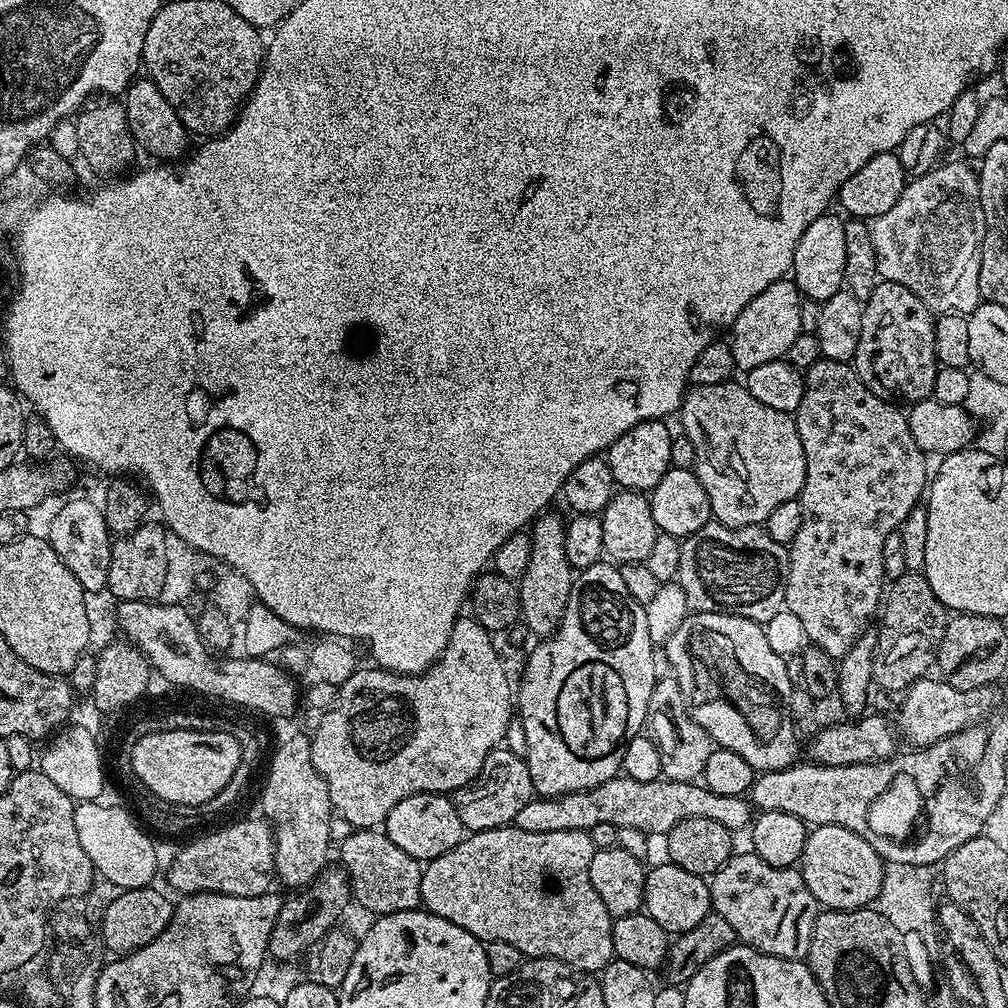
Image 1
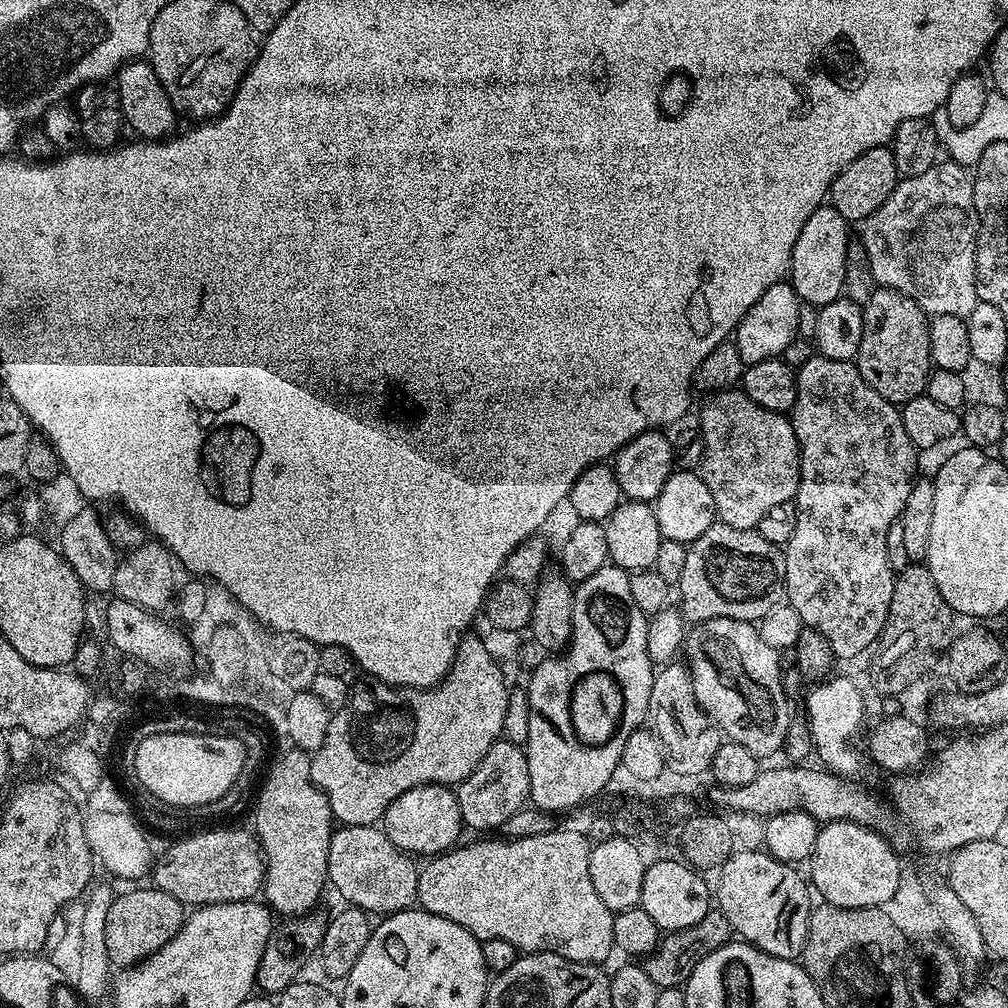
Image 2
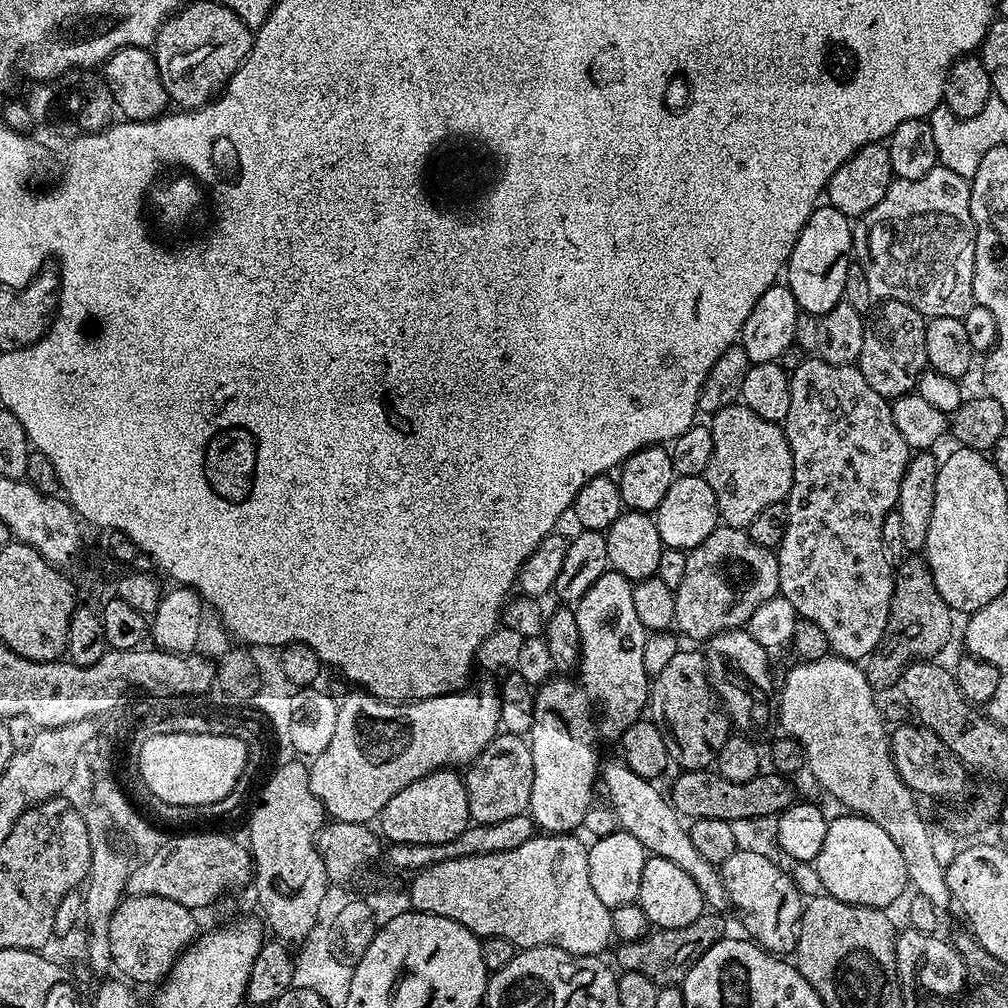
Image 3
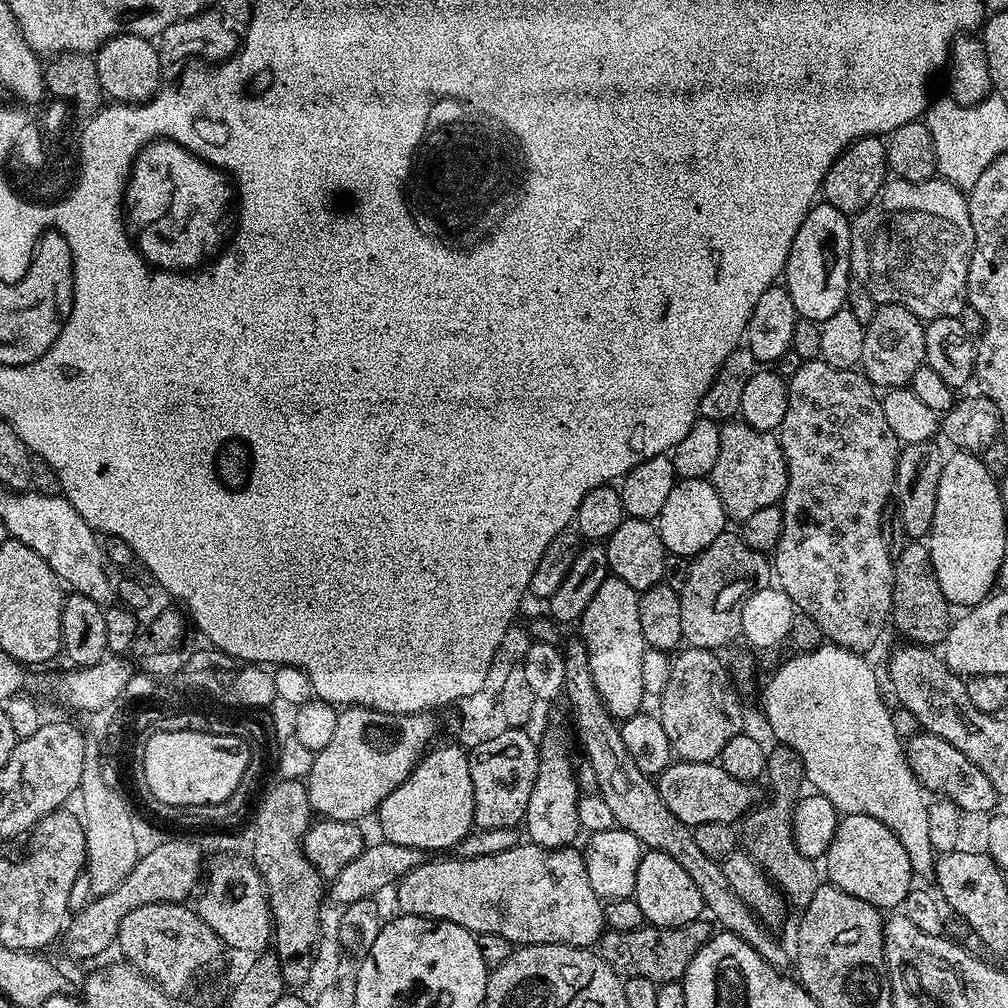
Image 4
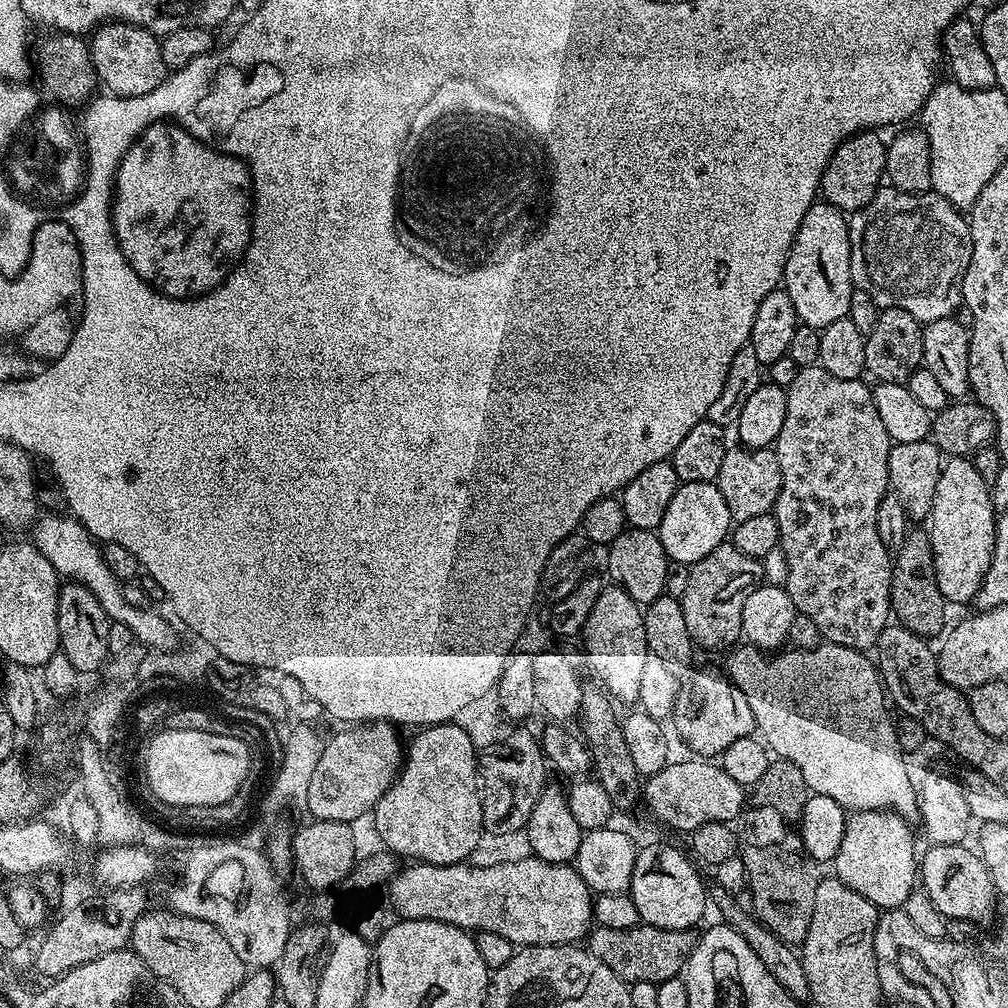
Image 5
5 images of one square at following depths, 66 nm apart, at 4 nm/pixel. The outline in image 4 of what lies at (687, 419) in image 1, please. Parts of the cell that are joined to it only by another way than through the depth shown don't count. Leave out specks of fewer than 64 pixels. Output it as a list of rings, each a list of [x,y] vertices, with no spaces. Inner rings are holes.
[[[728,422],[720,429],[718,462],[710,477],[718,498],[722,498],[725,517],[739,522],[771,504],[780,504],[788,485],[788,467],[779,439],[771,432],[760,432],[751,424]]]

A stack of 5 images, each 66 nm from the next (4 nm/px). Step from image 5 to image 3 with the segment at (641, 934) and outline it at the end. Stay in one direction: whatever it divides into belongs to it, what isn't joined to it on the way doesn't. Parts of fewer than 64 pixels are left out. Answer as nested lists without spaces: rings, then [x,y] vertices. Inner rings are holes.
[[[711,910],[705,911],[703,916],[694,918],[690,926],[674,926],[673,928],[656,928],[649,931],[648,935],[640,940],[626,940],[619,945],[614,964],[617,969],[634,974],[643,974],[650,978],[657,986],[680,986],[683,985],[686,974],[720,940],[725,939],[723,915]]]

